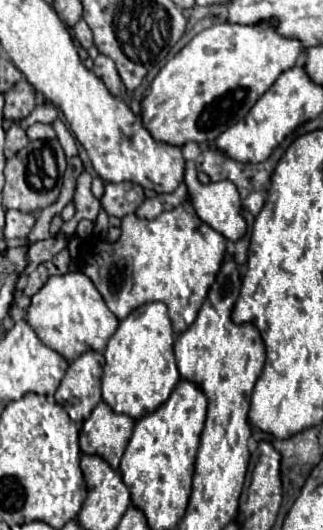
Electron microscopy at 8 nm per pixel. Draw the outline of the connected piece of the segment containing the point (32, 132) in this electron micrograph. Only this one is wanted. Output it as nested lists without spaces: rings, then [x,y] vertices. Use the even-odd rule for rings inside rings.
[[[31,124],[27,128],[27,136],[29,140],[41,140],[41,138],[55,138],[55,130],[51,124]]]

